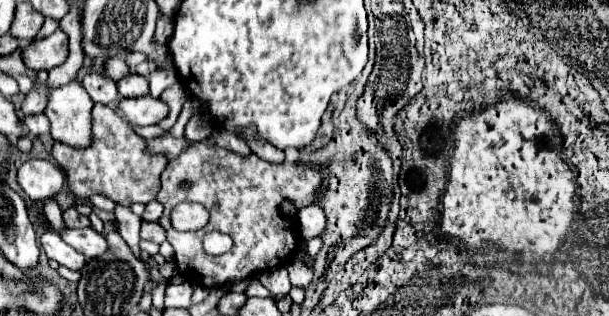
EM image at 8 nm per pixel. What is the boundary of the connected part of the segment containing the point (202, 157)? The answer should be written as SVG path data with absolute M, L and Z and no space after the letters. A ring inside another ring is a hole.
M207 141L193 143L175 161L167 163L165 171L161 173L161 189L159 189L157 197L155 197L164 207L163 215L157 219L157 223L167 231L167 241L175 249L177 273L183 279L203 283L201 287L219 287L219 285L225 285L225 283L249 279L251 275L263 273L263 271L273 269L273 267L287 265L291 255L295 253L295 249L299 245L299 225L297 225L297 221L293 221L291 215L283 215L281 203L285 199L289 199L289 201L295 203L297 209L309 207L317 199L321 183L323 183L321 171L315 169L315 167L303 165L303 163L287 163L287 161L283 161L279 165L273 165L273 163L267 163L267 161L259 159L255 153L237 155L237 153L221 149L217 145L209 145ZM183 201L201 203L209 211L209 223L203 229L199 229L199 231L175 231L171 227L171 221L169 221L171 209L175 205L183 203ZM209 231L221 231L221 233L231 235L231 239L235 241L233 249L229 253L225 253L225 255L219 255L219 257L207 255L203 251L201 239Z

